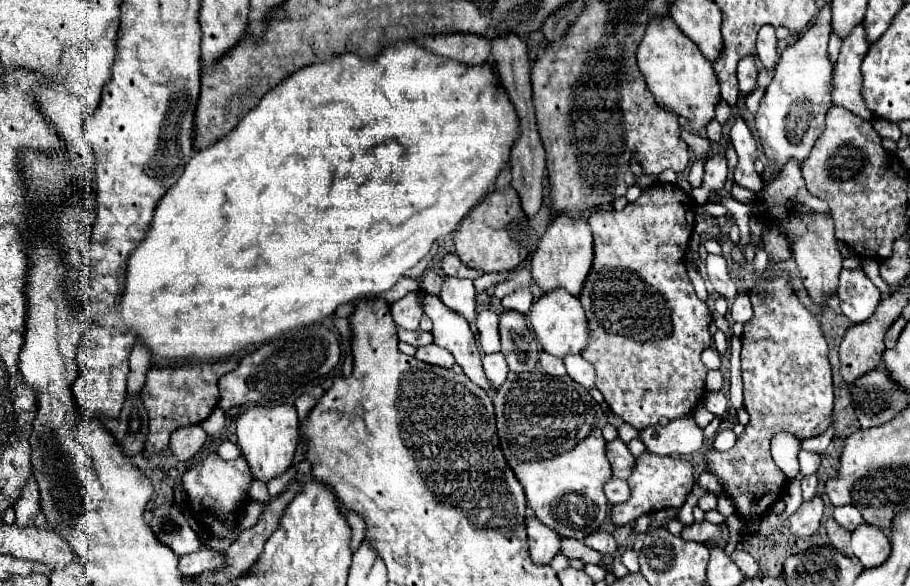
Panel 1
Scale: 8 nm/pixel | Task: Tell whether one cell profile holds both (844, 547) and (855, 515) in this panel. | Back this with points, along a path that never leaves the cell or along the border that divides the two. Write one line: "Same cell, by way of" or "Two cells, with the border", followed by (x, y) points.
Two cells, with the border (832, 517), (842, 527), (844, 527), (844, 529), (847, 529), (849, 532), (851, 532)

